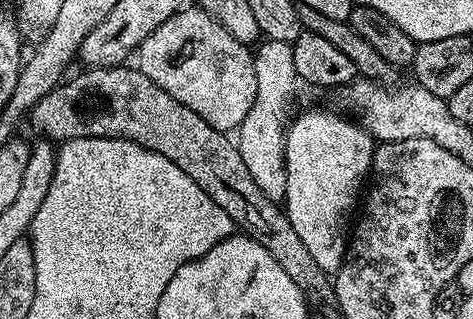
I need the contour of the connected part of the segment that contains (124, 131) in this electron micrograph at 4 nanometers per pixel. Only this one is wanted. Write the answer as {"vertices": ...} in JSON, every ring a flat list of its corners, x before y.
{"vertices":[[125,64,84,68,81,69,81,74,74,75,72,79,69,77,63,85,55,86,31,108,30,122,32,118,33,132,41,139,51,140,56,144,70,138,128,138,142,148,150,148,166,156,166,160,174,160,174,164,178,164,178,168,182,168,182,172,186,172,186,176,190,176,190,180,194,180,194,184,198,184,198,188,202,188,202,192,206,192,206,196,210,196,210,200,214,200,214,204,218,204,218,208,222,208,222,212,230,216,233,227,243,237,254,239,258,245,266,248,270,256,274,256,274,260,278,260,278,264,282,264,282,268,286,268,286,276,290,276,290,280,294,280,294,284,298,284,298,288,304,291,305,295,313,299,331,299,334,286,329,275,318,266,313,256,310,256,309,249,294,232,285,211,272,202,266,196,266,192,258,188,258,184,254,184,254,179,238,152,236,142,228,139,231,137,225,131,206,124,206,120,202,120,198,112,190,112,186,104,178,104,178,100,174,100,170,92,158,88,158,84,150,80,150,76,146,76,138,68,132,67,131,70,130,67,131,65]]}

